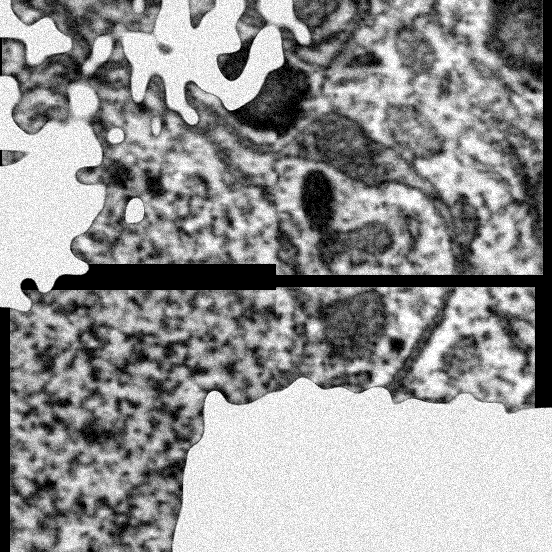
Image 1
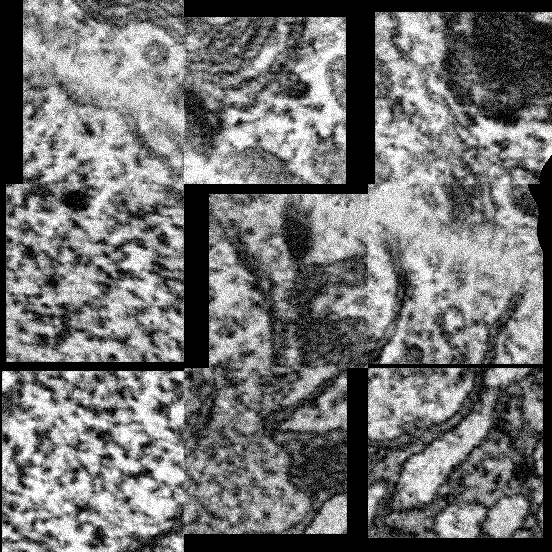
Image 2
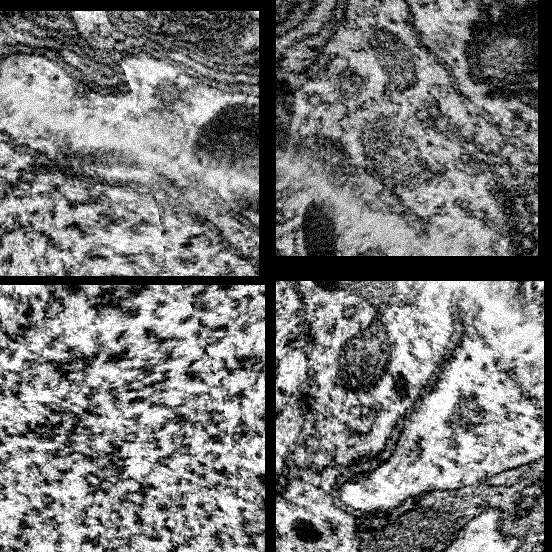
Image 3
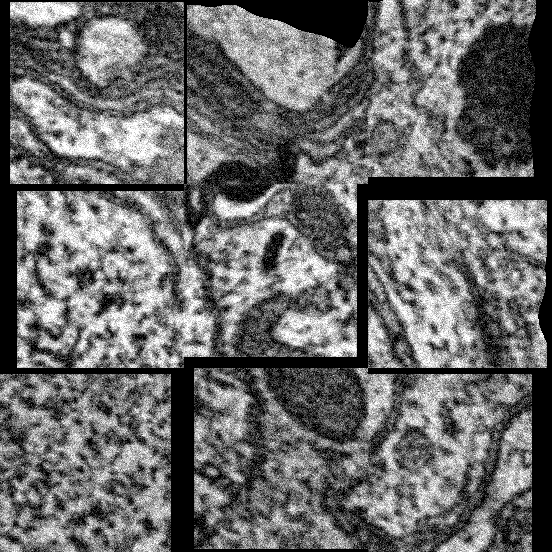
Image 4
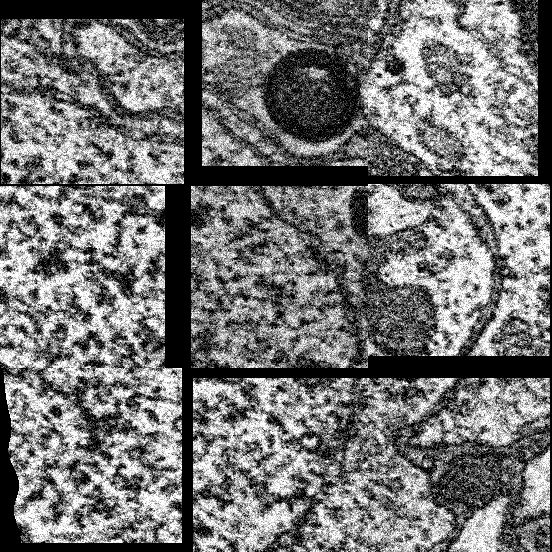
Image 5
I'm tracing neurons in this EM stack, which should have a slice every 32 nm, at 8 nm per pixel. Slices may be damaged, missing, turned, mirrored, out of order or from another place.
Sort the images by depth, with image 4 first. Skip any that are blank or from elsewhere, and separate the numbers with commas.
4, 5, 2, 1, 3

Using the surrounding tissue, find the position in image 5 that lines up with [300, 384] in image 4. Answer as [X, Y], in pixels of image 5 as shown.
[382, 313]

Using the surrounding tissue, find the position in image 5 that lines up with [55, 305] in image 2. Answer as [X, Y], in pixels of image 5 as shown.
[138, 342]

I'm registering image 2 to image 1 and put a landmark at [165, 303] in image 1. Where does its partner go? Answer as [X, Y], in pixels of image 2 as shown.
[84, 281]

